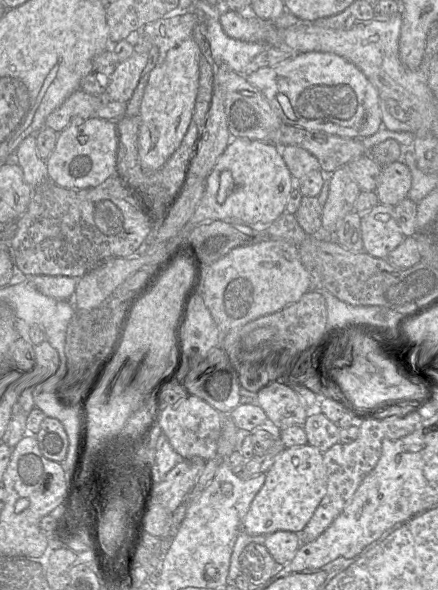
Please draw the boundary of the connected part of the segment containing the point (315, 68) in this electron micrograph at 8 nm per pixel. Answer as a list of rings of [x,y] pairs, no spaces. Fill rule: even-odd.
[[[296,53],[275,66],[259,68],[246,78],[265,96],[283,124],[346,138],[371,136],[381,127],[377,89],[356,65],[337,54]]]

